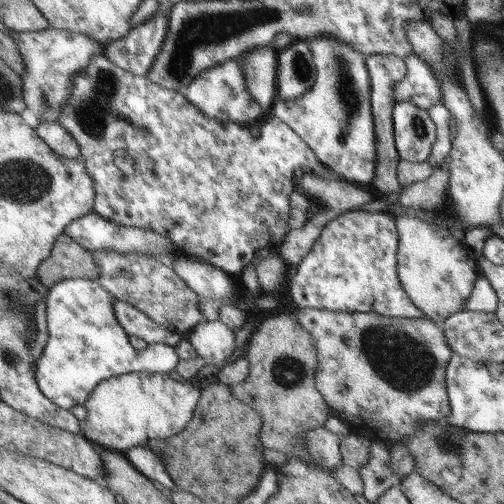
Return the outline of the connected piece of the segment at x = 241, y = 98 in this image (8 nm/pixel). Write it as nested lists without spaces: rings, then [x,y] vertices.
[[[242,55],[220,64],[212,65],[203,70],[184,90],[184,95],[192,104],[196,105],[205,115],[218,119],[220,122],[228,121],[239,125],[248,124],[258,118],[260,105],[255,101],[247,89],[244,64],[241,63]]]

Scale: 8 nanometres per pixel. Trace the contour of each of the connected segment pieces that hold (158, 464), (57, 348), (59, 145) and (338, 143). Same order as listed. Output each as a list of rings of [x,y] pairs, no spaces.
[[[146,444],[133,446],[126,456],[144,476],[157,484],[162,484],[165,492],[176,490],[161,458]]]
[[[64,279],[49,288],[46,304],[46,326],[48,328],[48,344],[37,360],[35,379],[40,392],[56,403],[60,408],[71,410],[72,407],[84,405],[94,393],[94,388],[103,380],[111,379],[131,372],[174,373],[178,358],[175,348],[168,345],[148,345],[144,350],[134,348],[126,330],[115,315],[117,298],[99,283],[90,279]]]
[[[49,121],[48,123],[34,124],[34,128],[43,137],[43,140],[61,157],[72,160],[81,159],[80,144],[62,125]]]
[[[316,37],[307,41],[311,46],[313,62],[317,68],[315,81],[299,97],[288,100],[276,98],[272,107],[273,114],[297,132],[326,168],[332,169],[340,178],[348,182],[372,188],[378,176],[380,158],[376,156],[378,136],[376,136],[372,110],[371,92],[374,88],[371,84],[371,75],[364,68],[367,56],[333,37]]]

